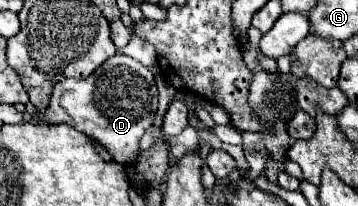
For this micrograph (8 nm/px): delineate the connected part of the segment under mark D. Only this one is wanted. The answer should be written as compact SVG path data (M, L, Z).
M114 54L112 58L108 58L102 66L98 66L88 78L84 80L74 80L74 78L64 78L60 82L54 84L52 96L50 96L50 106L46 110L36 110L34 106L30 106L30 102L26 104L26 112L40 124L70 124L72 128L80 130L82 134L94 138L96 142L100 142L116 162L120 162L122 166L132 166L140 154L140 138L146 130L152 128L154 124L154 116L158 110L158 88L154 82L154 74L144 68L138 60L130 58L130 56L122 56L122 54Z

